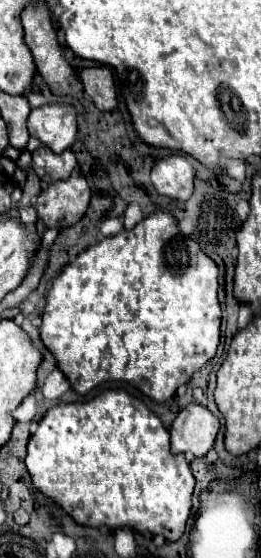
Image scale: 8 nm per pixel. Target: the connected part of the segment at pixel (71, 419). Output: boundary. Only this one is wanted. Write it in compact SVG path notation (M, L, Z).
M105 391L87 403L51 407L27 445L25 465L35 489L59 503L79 525L109 529L129 527L137 533L149 531L163 535L167 541L177 541L185 531L195 477L185 455L173 455L169 451L169 431L161 421L125 391Z

